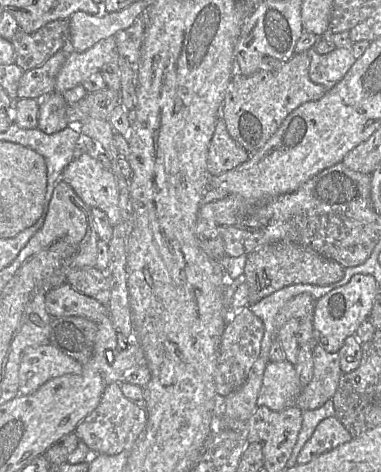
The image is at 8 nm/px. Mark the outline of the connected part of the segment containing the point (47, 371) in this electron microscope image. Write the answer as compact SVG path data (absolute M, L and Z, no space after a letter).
M51 344L30 346L23 350L19 366L19 394L29 395L50 379L80 374L83 364Z

